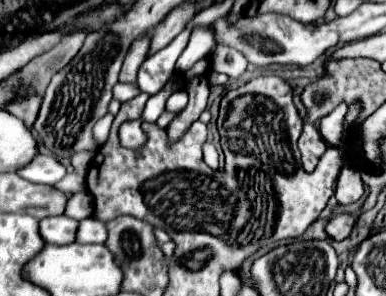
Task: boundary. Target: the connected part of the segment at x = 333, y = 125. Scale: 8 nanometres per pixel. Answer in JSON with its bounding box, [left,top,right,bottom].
[319,105,347,147]

